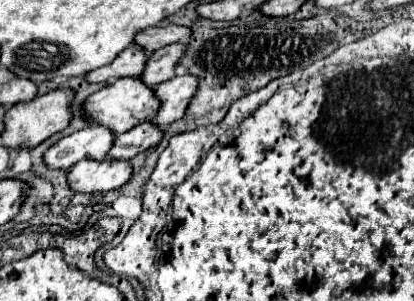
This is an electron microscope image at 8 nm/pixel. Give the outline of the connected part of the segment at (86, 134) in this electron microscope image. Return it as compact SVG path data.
M90 125L54 143L44 153L44 161L52 169L70 169L80 159L104 159L114 145L114 137L108 127Z

